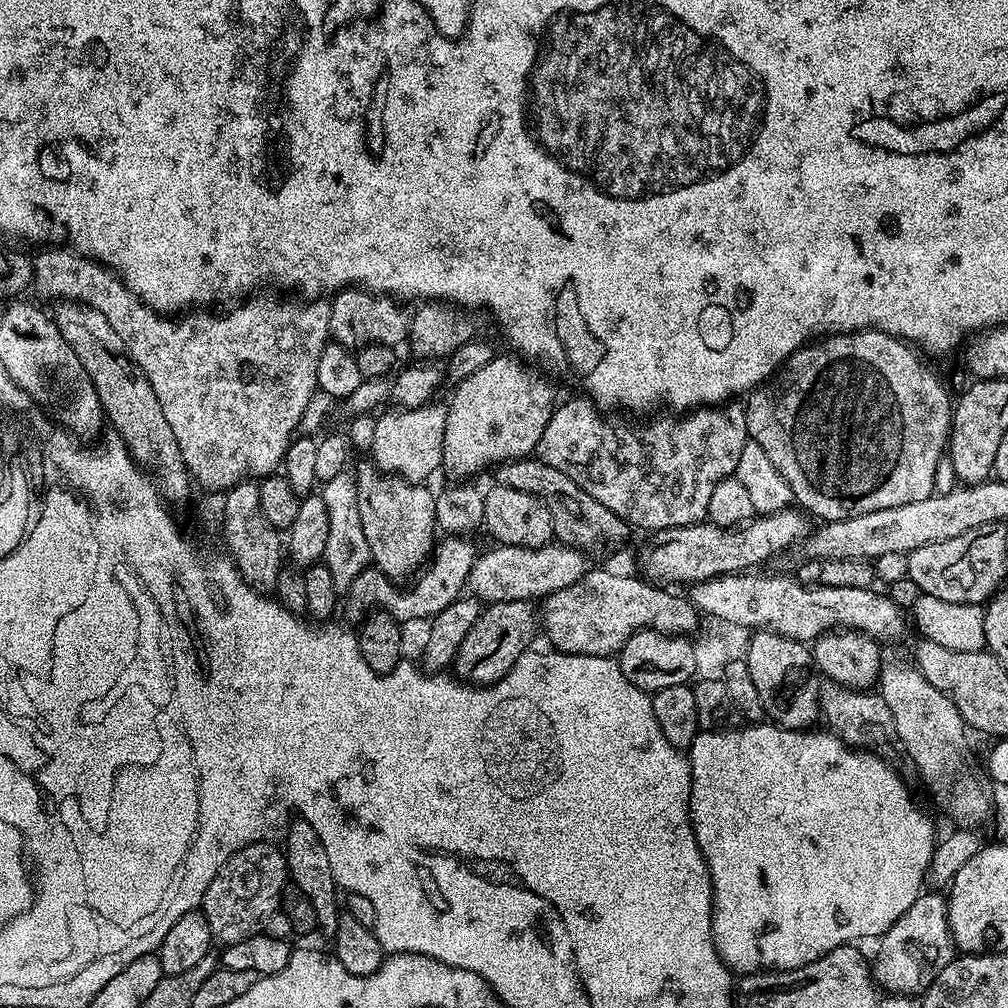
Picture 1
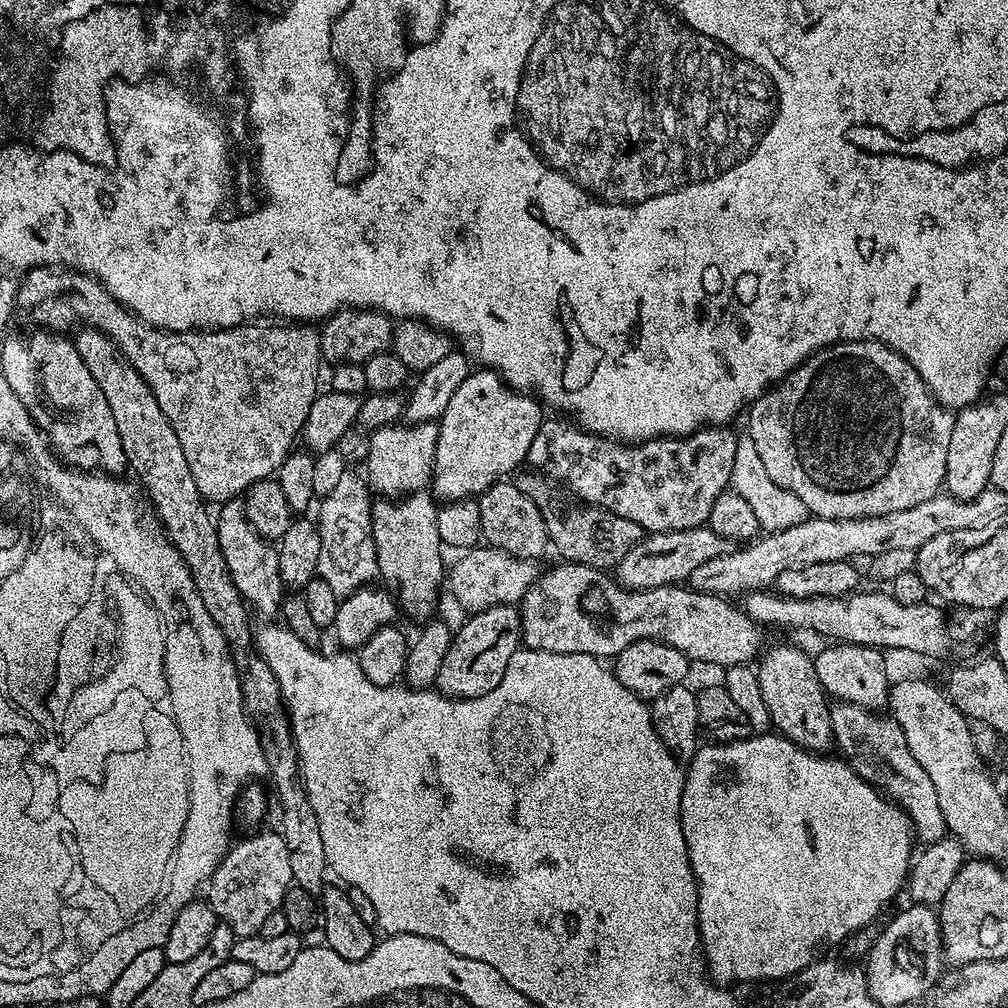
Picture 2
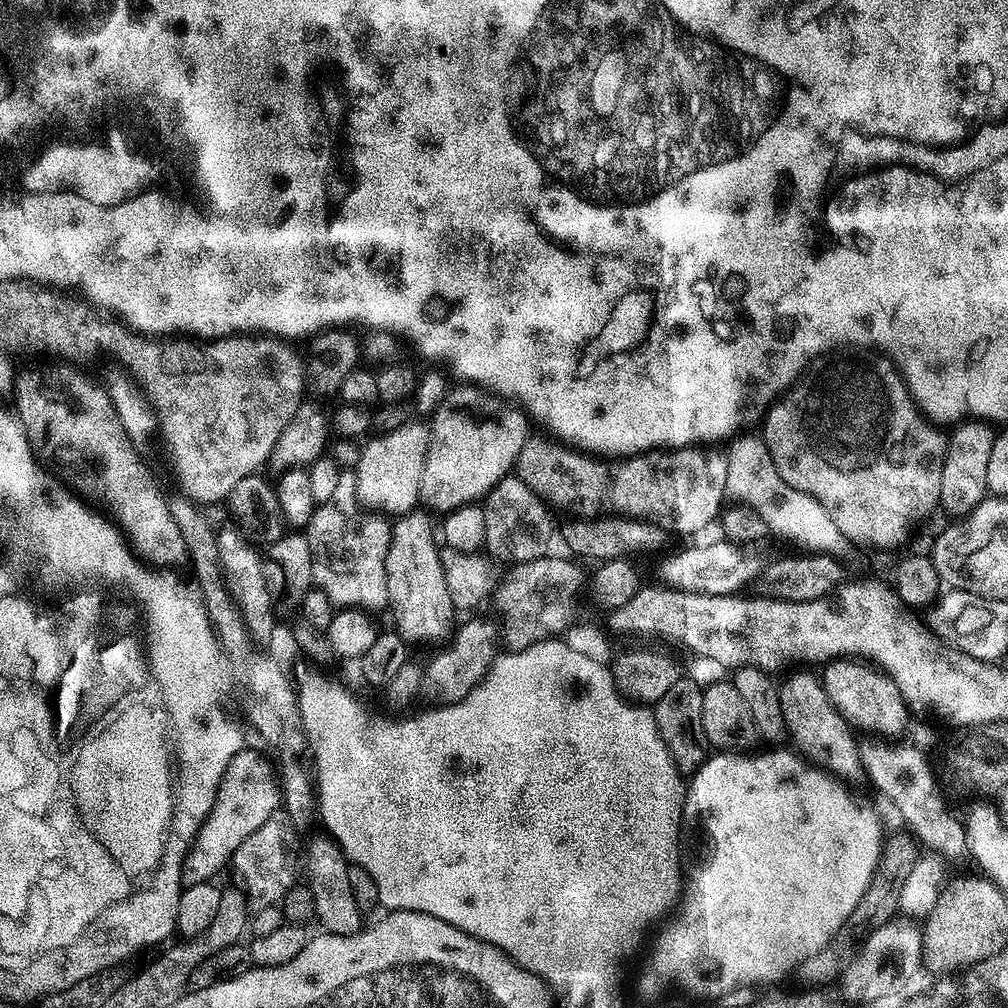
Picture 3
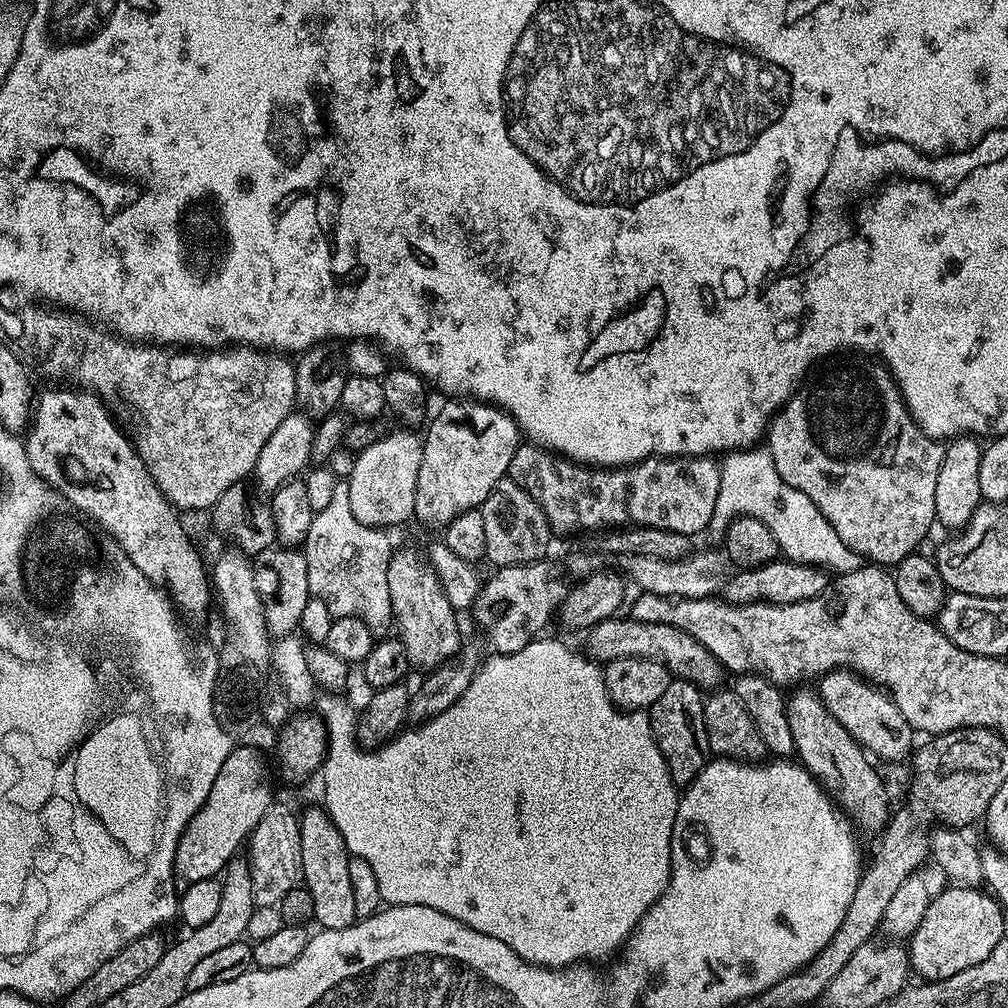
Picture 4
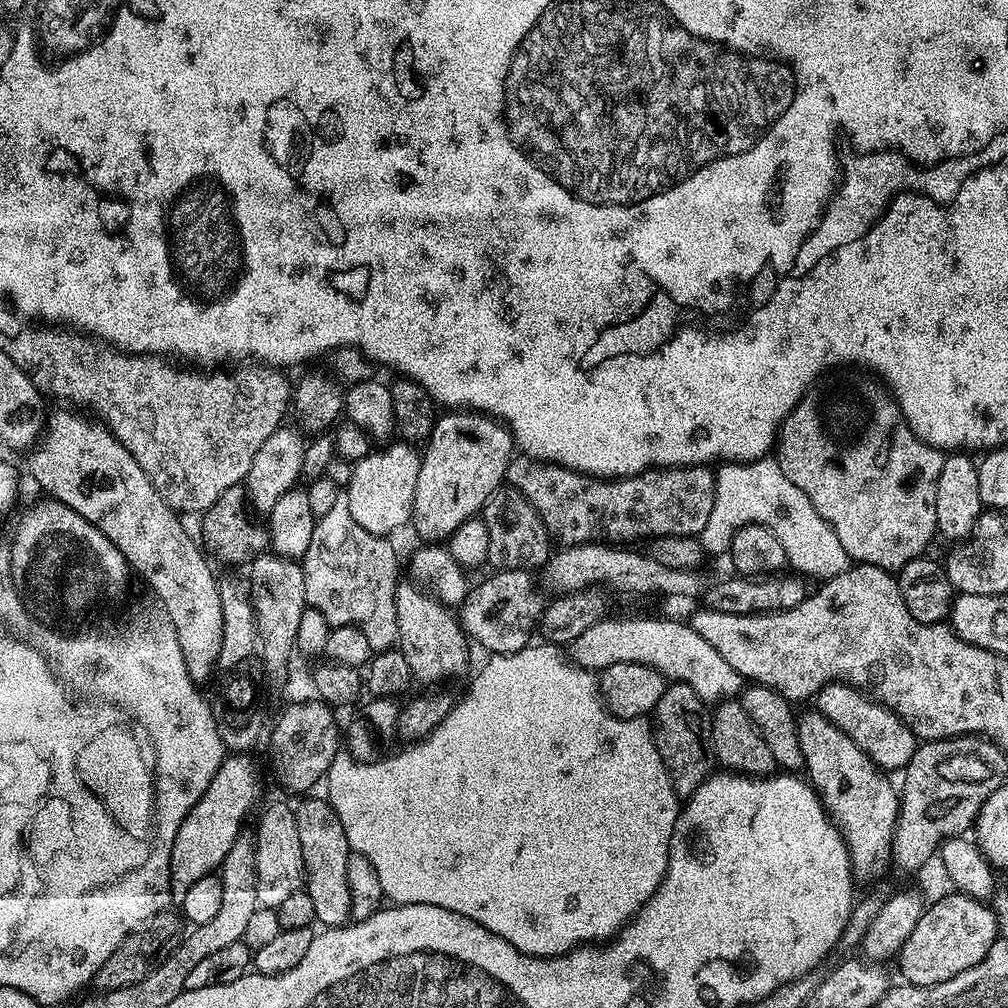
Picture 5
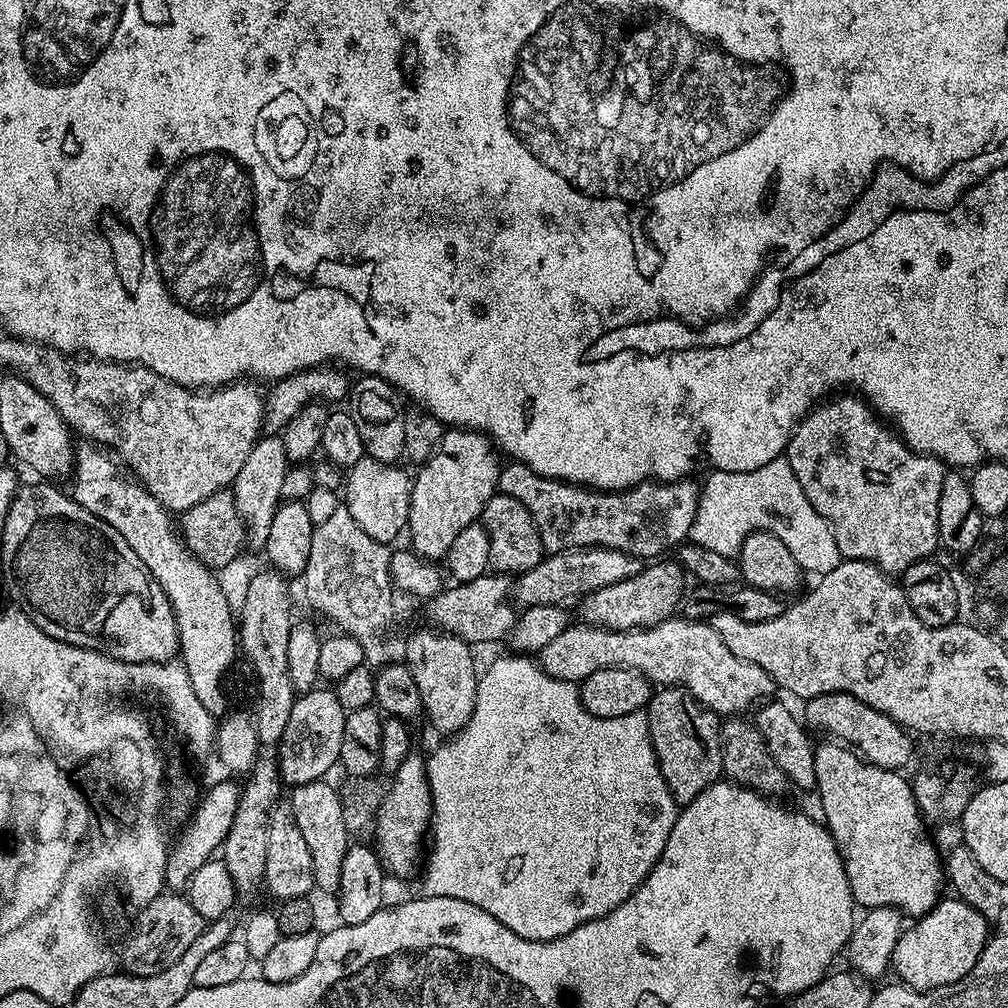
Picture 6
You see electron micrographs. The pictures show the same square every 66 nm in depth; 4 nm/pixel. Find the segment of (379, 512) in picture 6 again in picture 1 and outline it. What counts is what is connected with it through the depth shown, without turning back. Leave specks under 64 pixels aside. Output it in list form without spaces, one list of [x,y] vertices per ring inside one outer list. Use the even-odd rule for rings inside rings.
[[[429,402],[416,409],[390,411],[394,412],[381,415],[374,426],[371,459],[382,472],[391,472],[413,482],[427,481],[427,476],[444,462],[447,407],[443,403]]]

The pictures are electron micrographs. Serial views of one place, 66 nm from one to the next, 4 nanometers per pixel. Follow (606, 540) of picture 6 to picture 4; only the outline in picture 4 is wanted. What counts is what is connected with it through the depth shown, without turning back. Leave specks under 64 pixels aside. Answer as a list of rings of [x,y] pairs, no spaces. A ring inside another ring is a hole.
[[[522,442],[514,450],[514,458],[510,458],[510,466],[508,467],[507,479],[512,480],[518,486],[522,486],[522,490],[526,490],[526,494],[530,494],[530,498],[534,498],[534,502],[538,502],[538,506],[542,506],[542,514],[546,514],[546,522],[553,533],[568,536],[571,532],[592,532],[595,528],[599,530],[624,530],[629,528],[657,528],[658,530],[674,530],[678,534],[686,534],[695,537],[696,532],[700,532],[703,528],[707,529],[711,525],[714,518],[714,502],[718,502],[718,488],[720,486],[720,464],[717,463],[711,455],[706,456],[651,456],[649,460],[639,460],[636,464],[629,464],[619,468],[601,468],[599,466],[589,466],[581,464],[568,457],[548,451],[541,448],[539,444],[531,442]]]

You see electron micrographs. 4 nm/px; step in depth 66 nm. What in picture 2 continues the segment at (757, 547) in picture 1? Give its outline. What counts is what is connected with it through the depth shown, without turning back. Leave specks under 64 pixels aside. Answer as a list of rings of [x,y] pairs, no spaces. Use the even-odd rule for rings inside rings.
[[[707,526],[673,532],[649,532],[616,565],[614,579],[629,592],[680,586],[694,570],[698,570],[698,566],[702,566],[702,562],[718,558],[725,550],[725,540]]]

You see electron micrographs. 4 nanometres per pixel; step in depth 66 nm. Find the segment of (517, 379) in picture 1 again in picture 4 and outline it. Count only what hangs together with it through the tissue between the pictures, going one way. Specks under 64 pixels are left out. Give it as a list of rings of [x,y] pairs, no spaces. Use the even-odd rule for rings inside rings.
[[[452,398],[447,402],[449,404],[442,405],[433,420],[431,417],[427,421],[428,433],[422,436],[422,470],[418,470],[418,490],[414,498],[415,519],[437,530],[458,518],[458,514],[479,509],[496,483],[507,477],[510,458],[514,458],[514,450],[522,443],[522,433],[516,421],[495,404],[471,398]]]

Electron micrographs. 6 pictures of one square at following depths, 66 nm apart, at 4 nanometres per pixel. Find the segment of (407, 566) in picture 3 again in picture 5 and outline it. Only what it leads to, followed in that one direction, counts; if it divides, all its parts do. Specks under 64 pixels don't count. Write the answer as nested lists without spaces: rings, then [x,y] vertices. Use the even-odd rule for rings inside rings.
[[[407,583],[398,584],[394,605],[397,607],[398,647],[406,662],[410,662],[413,681],[440,684],[462,675],[468,668],[470,640],[459,619],[449,605],[441,604],[415,583]]]

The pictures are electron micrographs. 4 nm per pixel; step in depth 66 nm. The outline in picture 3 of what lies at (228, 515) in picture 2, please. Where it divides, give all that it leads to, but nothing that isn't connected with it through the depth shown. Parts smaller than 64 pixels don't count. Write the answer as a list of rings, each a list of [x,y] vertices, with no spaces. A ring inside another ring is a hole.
[[[239,527],[220,528],[216,534],[218,542],[218,558],[222,562],[224,577],[228,583],[230,594],[240,608],[242,618],[250,630],[253,640],[265,642],[272,636],[276,628],[276,608],[272,605],[272,588],[268,585],[268,576],[264,573],[265,557],[255,543],[251,544]]]

